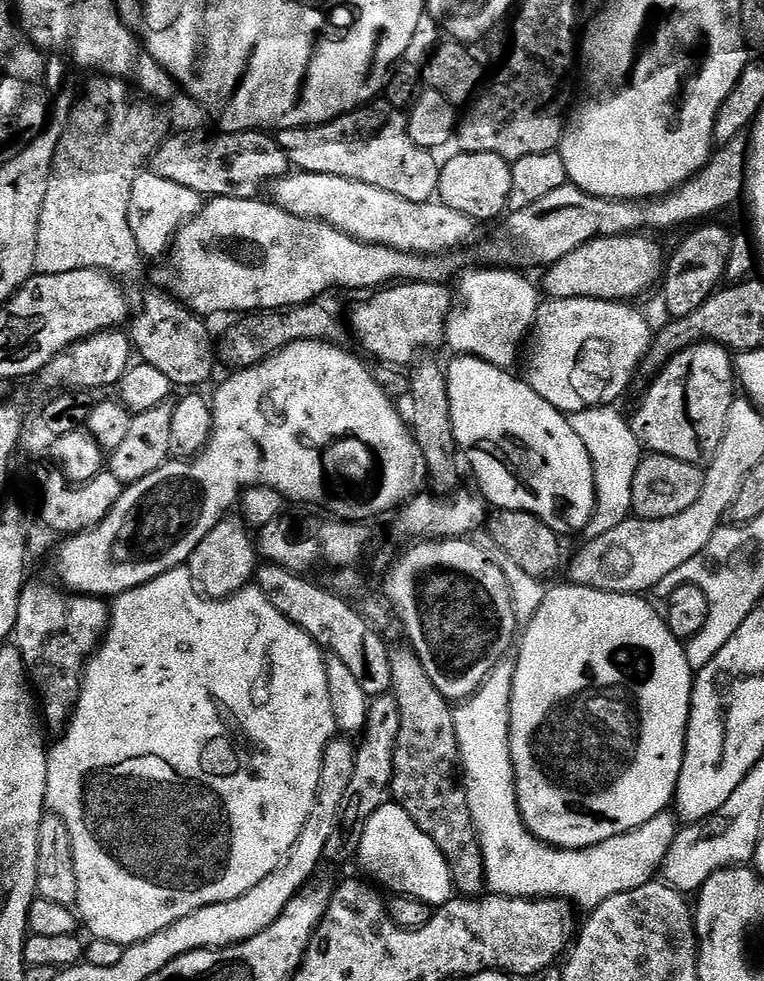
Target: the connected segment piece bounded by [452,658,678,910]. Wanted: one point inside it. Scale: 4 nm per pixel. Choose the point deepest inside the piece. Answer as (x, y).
(515, 863)

